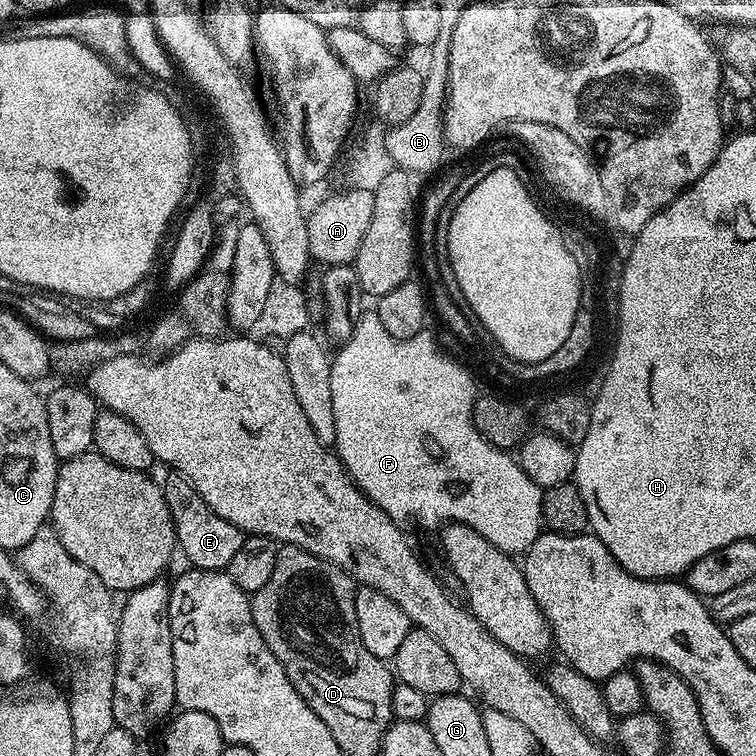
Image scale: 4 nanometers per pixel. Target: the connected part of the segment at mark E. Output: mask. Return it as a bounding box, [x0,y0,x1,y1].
[162,474,245,570]

